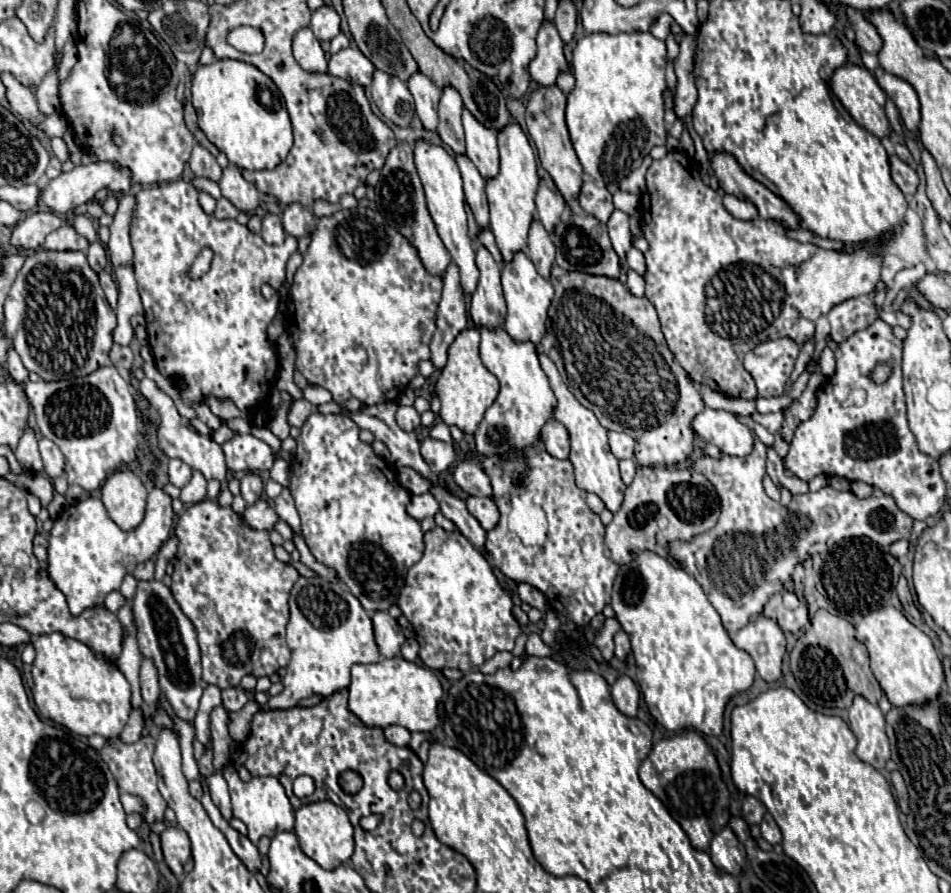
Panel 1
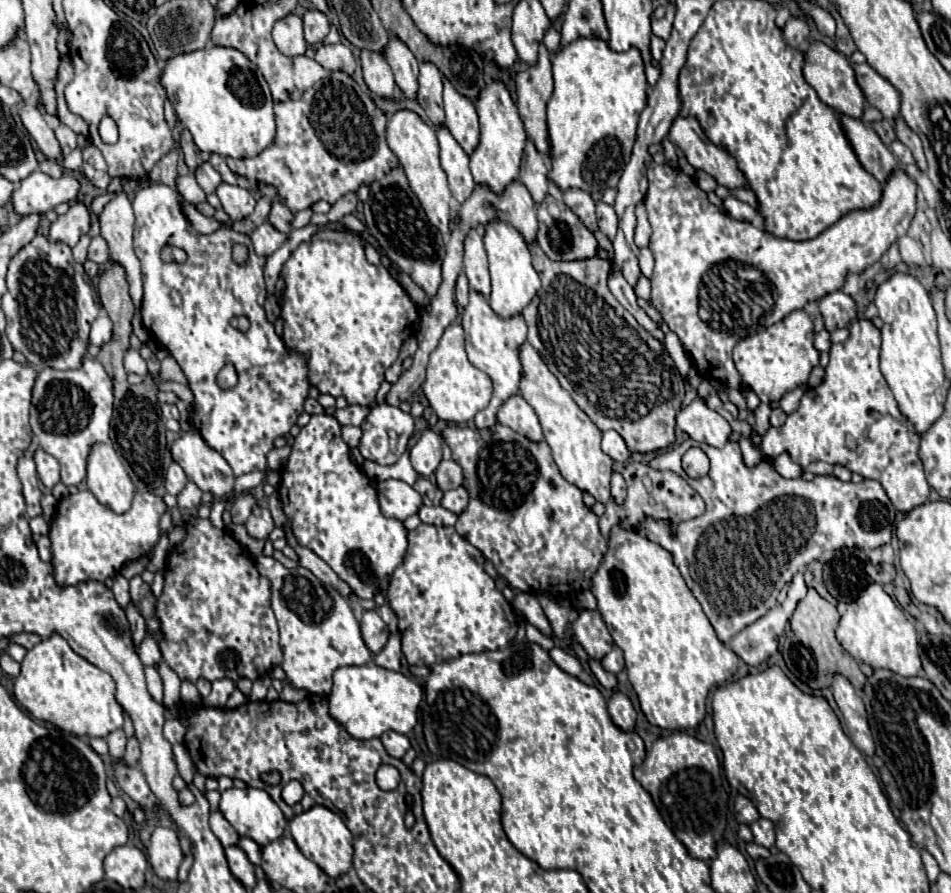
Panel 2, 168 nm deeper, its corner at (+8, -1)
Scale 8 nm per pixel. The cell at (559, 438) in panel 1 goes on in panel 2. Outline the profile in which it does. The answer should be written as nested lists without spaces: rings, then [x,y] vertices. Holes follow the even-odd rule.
[[[521,396],[509,398],[503,404],[503,408],[499,410],[497,420],[499,420],[499,424],[505,424],[505,426],[513,428],[515,432],[523,434],[531,442],[543,440],[543,428],[537,420],[537,414],[533,412],[533,408]]]

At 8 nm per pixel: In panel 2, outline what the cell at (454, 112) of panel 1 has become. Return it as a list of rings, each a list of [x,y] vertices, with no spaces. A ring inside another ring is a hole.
[[[433,64],[419,66],[419,104],[427,112],[433,126],[445,124],[445,112],[441,110],[441,90],[443,90],[443,74]]]

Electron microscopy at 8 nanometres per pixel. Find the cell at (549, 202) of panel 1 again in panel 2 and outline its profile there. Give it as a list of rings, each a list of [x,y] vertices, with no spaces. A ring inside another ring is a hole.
[[[527,142],[527,148],[525,148],[525,154],[521,160],[519,182],[527,186],[535,204],[541,204],[545,200],[551,180],[547,176],[547,164],[545,164],[543,156],[535,150],[535,146],[531,142]]]

